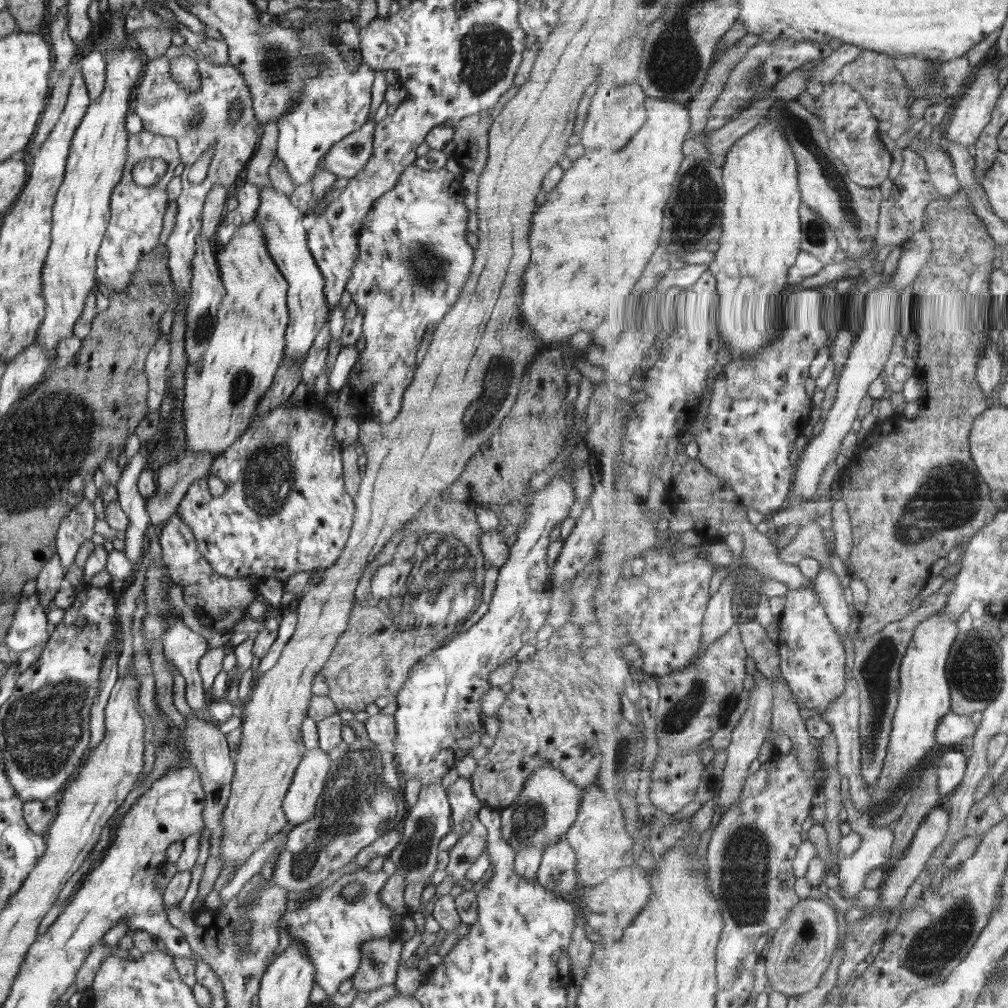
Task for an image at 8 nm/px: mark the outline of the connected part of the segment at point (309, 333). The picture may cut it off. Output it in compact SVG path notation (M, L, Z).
M268 186L260 188L260 205L256 209L255 218L262 226L262 234L268 246L268 253L278 266L282 276L288 281L287 308L289 326L286 330L286 351L284 360L300 357L301 364L308 355L314 338L322 329L329 311L324 297L324 277L308 248L308 220L303 211L292 205L290 199L282 192Z

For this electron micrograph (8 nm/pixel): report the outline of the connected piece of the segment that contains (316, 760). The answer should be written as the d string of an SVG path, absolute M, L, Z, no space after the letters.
M319 746L306 749L283 801L288 823L298 826L315 816L331 766L329 753Z

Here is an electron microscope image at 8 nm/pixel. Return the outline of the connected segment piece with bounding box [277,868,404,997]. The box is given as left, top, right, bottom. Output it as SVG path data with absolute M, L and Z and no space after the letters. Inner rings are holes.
M359 868L354 874L344 874L342 877L338 878L333 884L324 888L316 897L310 897L308 903L303 903L298 905L300 898L304 892L293 892L287 894L286 899L286 909L281 915L279 922L277 923L277 933L278 934L288 934L292 936L292 942L298 942L300 946L306 946L308 950L308 955L312 958L312 964L314 964L314 984L320 988L323 988L329 997L332 997L340 984L345 980L353 980L354 973L356 969L360 967L360 959L362 959L362 948L365 944L373 941L374 939L383 939L386 937L392 937L396 933L399 933L400 921L403 919L404 914L400 917L396 917L393 911L380 900L380 889L384 887L388 875L384 871L378 872L365 872L364 868ZM350 880L360 880L364 882L364 896L360 900L354 900L352 904L348 904L342 896L340 896L340 890L346 882Z

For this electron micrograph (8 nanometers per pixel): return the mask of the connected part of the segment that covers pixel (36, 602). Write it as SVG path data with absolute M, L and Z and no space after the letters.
M20 594L14 618L2 643L10 648L12 654L32 649L40 643L46 646L50 640L46 615L46 608L42 607L38 594Z

